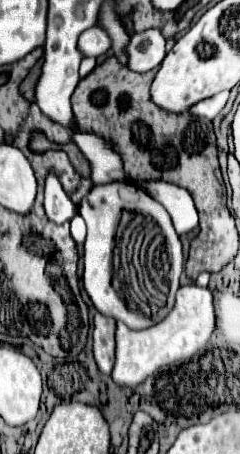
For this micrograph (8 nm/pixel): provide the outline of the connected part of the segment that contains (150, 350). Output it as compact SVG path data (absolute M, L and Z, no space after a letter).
M195 284L181 286L177 290L177 300L173 310L165 320L147 328L147 330L131 330L125 324L117 322L117 360L111 372L115 384L119 386L139 386L147 376L151 376L157 368L167 366L177 360L187 360L195 352L199 352L211 332L215 328L215 310L213 296L209 288L199 288Z

